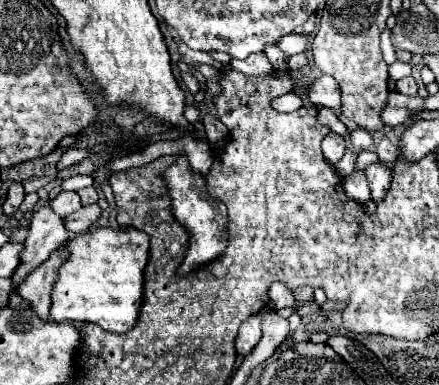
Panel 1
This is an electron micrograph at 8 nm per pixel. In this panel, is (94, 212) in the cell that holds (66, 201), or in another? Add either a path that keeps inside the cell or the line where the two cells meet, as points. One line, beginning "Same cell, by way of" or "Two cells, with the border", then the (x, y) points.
Two cells, with the border (64, 217), (69, 216), (70, 213), (77, 212), (79, 208), (82, 208), (82, 206)

